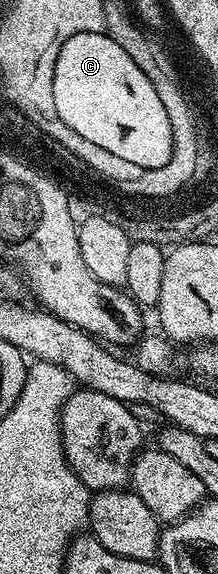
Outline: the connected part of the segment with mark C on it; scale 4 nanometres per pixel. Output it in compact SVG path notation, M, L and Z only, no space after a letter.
M105 32L75 33L61 47L53 71L51 108L65 116L69 112L68 131L82 132L97 150L115 150L119 158L134 159L147 166L163 167L172 150L171 122L155 86L144 68L131 62L129 52L119 46Z

